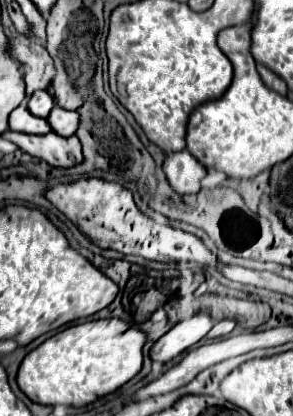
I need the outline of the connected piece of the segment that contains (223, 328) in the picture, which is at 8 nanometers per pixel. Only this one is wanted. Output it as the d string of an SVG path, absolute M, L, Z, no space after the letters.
M233 319L217 321L217 323L211 327L211 331L207 333L207 339L219 339L219 337L225 337L225 335L229 335L233 329L235 329L235 321L233 321Z

